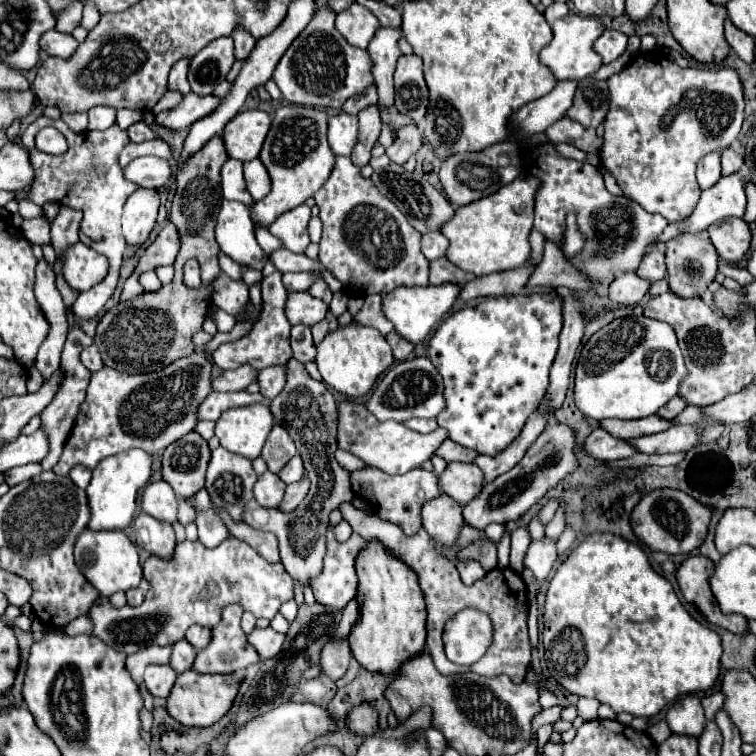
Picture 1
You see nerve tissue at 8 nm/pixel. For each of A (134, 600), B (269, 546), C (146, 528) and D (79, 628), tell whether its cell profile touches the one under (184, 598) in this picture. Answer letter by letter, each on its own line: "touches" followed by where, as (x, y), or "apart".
A: touches (144, 597)
B: touches (254, 549)
C: touches (163, 558)
D: touches (92, 622)

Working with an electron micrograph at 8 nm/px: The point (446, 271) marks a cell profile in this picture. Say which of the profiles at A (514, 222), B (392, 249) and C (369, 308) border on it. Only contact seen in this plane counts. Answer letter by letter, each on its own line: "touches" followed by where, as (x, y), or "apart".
A: touches (459, 266)
B: touches (429, 272)
C: apart

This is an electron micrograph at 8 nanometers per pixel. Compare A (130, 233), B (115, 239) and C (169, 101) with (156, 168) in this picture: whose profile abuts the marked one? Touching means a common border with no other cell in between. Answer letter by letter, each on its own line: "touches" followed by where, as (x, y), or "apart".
A: touches (149, 187)
B: touches (128, 179)
C: apart

